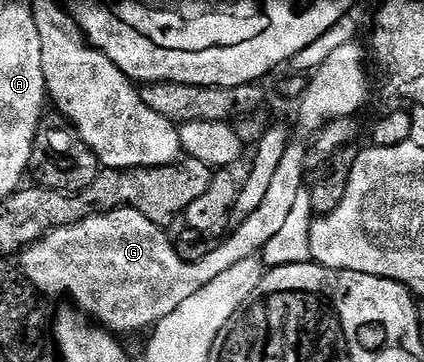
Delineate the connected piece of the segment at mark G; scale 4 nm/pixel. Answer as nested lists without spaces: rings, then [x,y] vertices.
[[[293,140],[282,155],[282,163],[278,163],[278,172],[275,173],[266,191],[266,199],[262,199],[262,207],[258,207],[258,211],[254,211],[250,219],[241,222],[236,227],[237,230],[225,239],[224,245],[217,244],[208,252],[206,259],[201,261],[182,259],[182,255],[178,255],[173,238],[167,237],[161,226],[146,219],[146,215],[142,215],[136,209],[111,209],[109,213],[100,213],[97,217],[91,217],[73,225],[51,229],[44,238],[29,245],[19,254],[19,268],[23,276],[28,278],[28,282],[36,288],[37,294],[45,298],[46,296],[69,297],[73,301],[69,302],[79,312],[113,334],[132,333],[135,329],[151,330],[162,319],[166,319],[170,311],[182,307],[182,303],[186,303],[190,295],[198,295],[198,291],[202,291],[206,283],[214,283],[218,275],[230,271],[230,267],[242,263],[242,259],[263,254],[270,239],[281,230],[290,211],[293,210],[299,189],[306,185],[304,169],[306,170],[307,159],[306,145]]]

